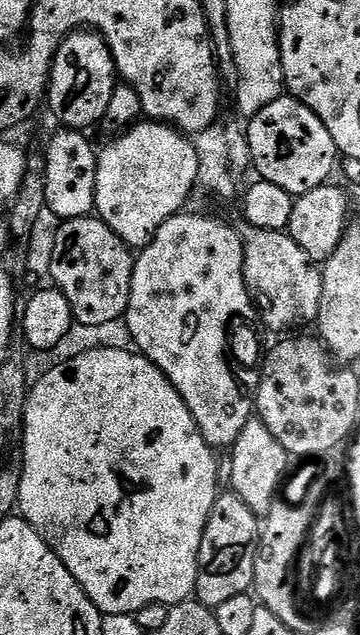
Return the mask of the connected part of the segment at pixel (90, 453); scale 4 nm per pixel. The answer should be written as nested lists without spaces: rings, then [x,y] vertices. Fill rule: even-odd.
[[[86,349],[68,358],[63,365],[48,370],[39,381],[37,378],[31,384],[24,411],[24,467],[18,509],[28,524],[54,548],[55,555],[62,560],[64,567],[68,567],[68,571],[72,571],[88,599],[92,599],[98,612],[103,615],[137,615],[152,603],[173,607],[181,601],[191,600],[198,578],[198,552],[204,527],[220,492],[217,483],[219,458],[204,439],[192,411],[188,411],[184,399],[168,378],[149,359],[130,349]]]

